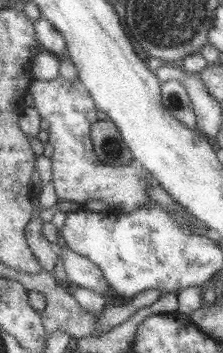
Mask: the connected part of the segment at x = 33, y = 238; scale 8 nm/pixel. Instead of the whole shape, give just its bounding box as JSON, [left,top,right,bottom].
[24,217,58,273]

